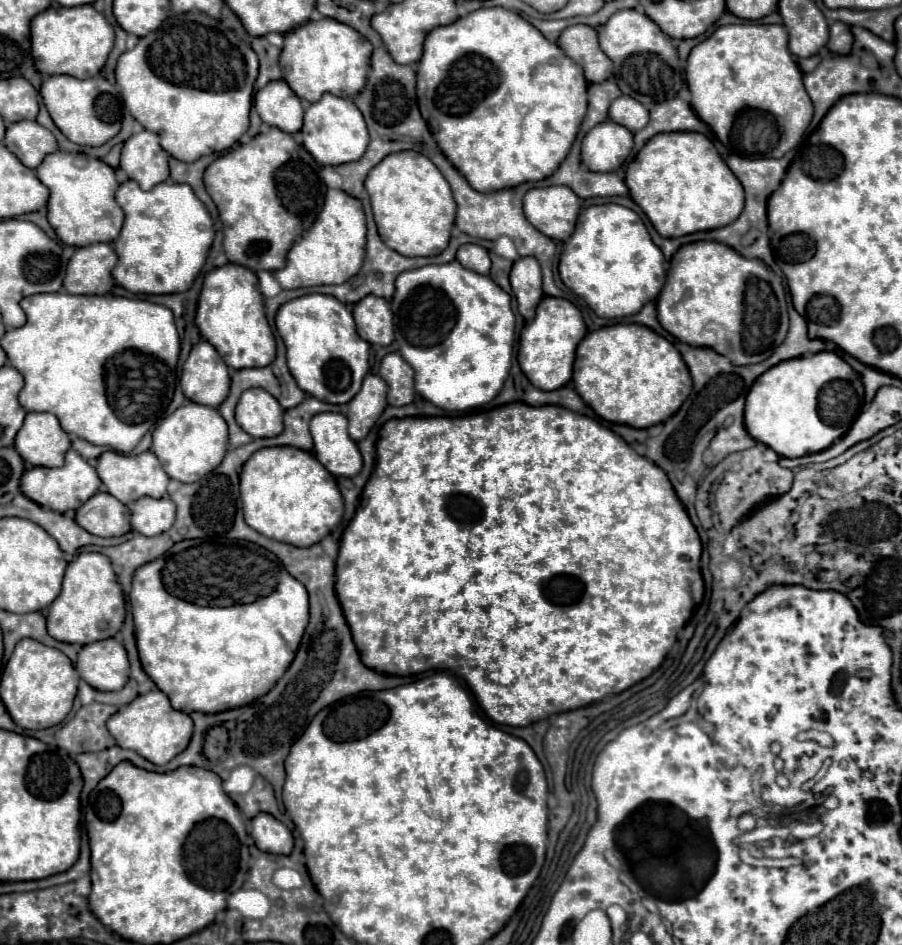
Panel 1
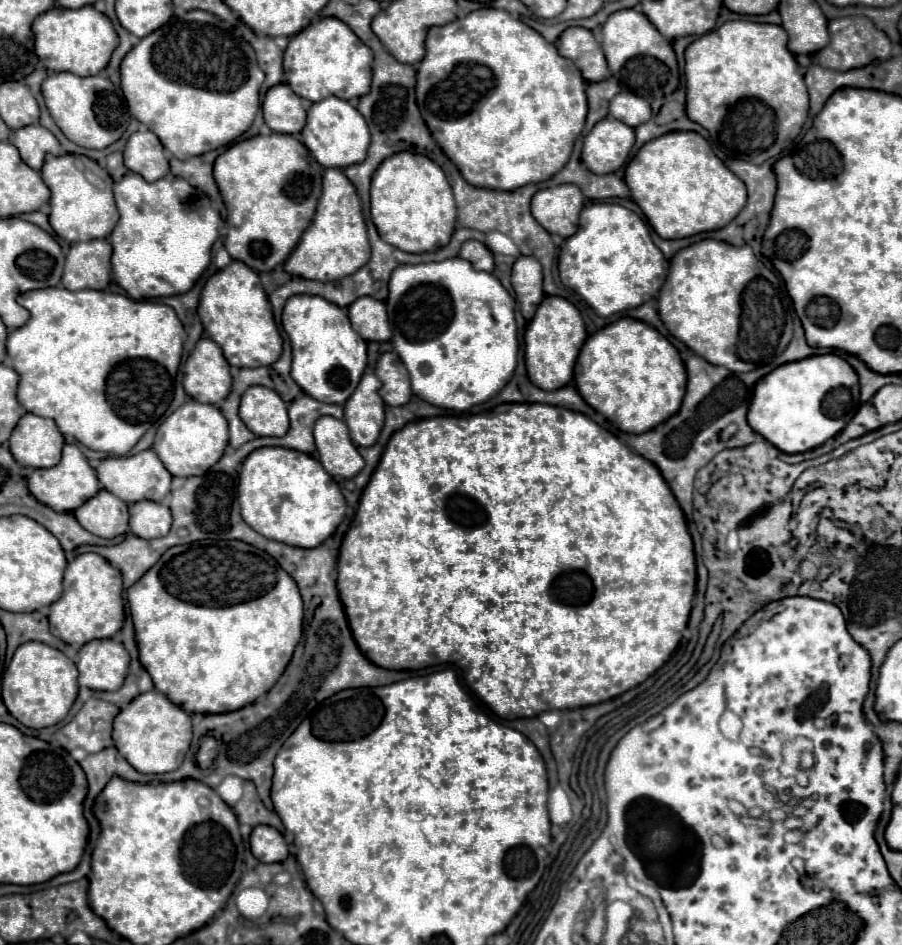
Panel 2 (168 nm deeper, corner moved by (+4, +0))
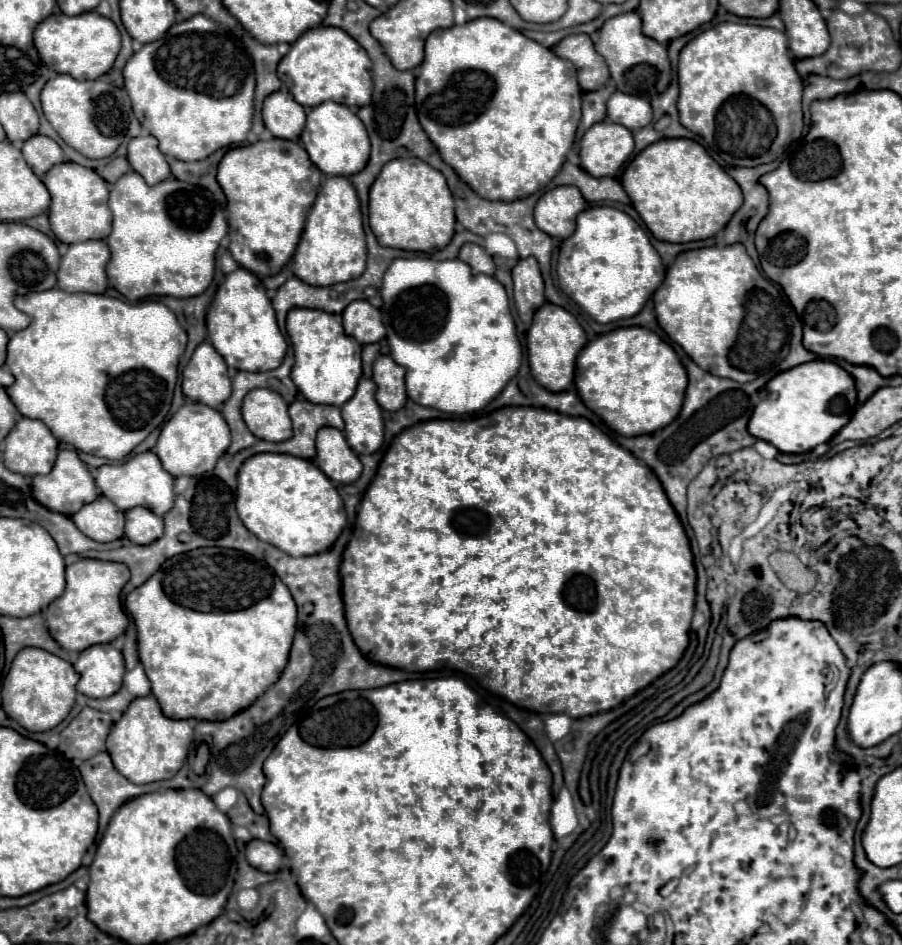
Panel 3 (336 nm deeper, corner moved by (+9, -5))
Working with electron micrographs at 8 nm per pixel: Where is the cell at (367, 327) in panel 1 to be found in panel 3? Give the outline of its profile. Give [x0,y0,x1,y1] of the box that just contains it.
[342,301,386,345]

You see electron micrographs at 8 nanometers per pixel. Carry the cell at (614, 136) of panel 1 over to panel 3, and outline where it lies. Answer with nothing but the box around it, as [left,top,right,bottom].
[580,121,634,179]

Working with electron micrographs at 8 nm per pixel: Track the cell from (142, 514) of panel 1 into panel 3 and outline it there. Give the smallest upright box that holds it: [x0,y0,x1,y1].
[126,507,164,545]

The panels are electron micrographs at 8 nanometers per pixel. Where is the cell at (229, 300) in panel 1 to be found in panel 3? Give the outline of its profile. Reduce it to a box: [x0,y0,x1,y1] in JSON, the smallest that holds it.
[206,267,286,371]

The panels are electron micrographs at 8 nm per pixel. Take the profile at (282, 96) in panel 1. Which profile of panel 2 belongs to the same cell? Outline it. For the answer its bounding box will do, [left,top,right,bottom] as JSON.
[263,84,307,134]

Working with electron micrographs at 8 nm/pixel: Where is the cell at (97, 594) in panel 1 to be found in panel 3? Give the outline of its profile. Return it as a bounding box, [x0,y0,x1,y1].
[44,559,130,651]

